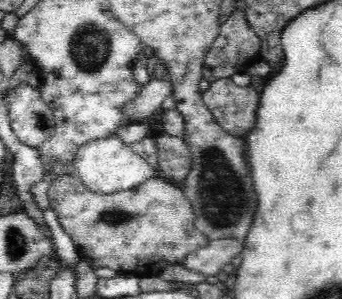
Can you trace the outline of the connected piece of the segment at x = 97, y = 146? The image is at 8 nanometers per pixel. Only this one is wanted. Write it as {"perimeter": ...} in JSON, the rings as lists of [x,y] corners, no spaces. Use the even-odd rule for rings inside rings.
{"perimeter":[[[117,135],[107,136],[107,139],[91,140],[81,145],[74,157],[73,166],[75,175],[82,181],[84,187],[98,194],[131,189],[157,175],[157,169],[149,165]]]}

